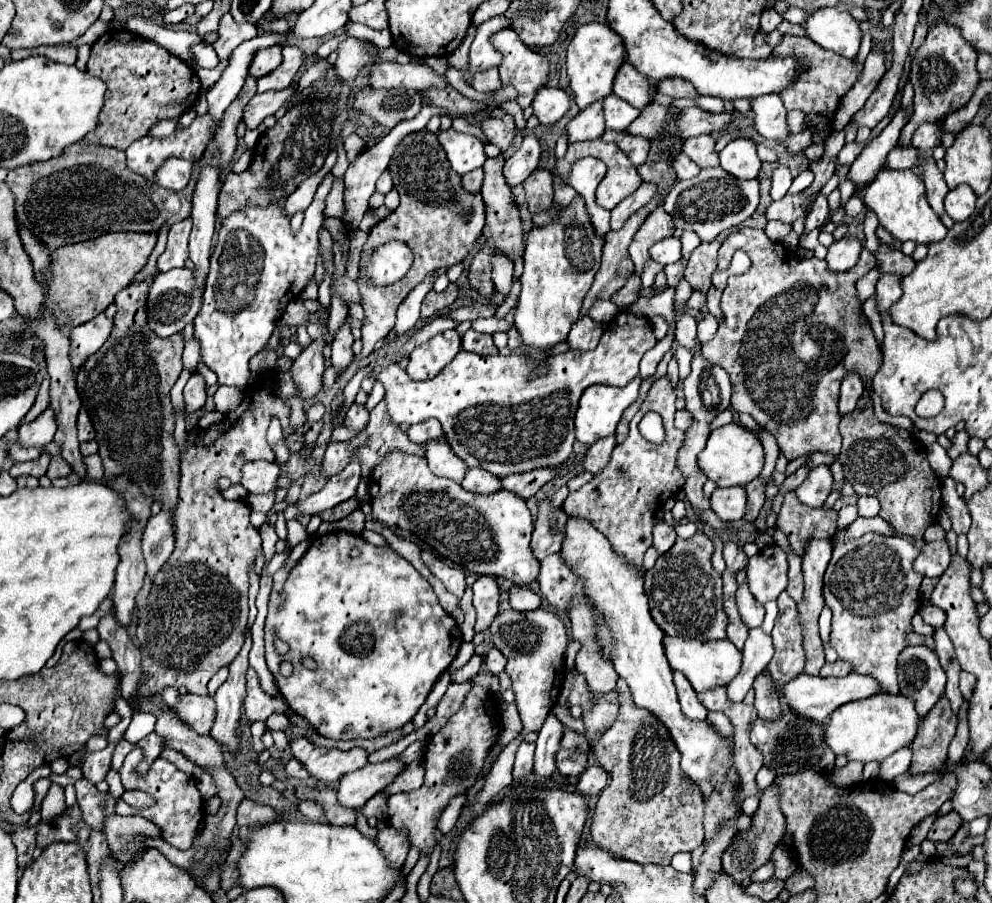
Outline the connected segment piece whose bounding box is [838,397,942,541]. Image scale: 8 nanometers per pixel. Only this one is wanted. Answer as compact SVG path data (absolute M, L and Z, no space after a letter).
M860 397L858 399L858 409L854 413L842 417L840 421L840 435L842 435L842 451L838 461L842 463L844 469L844 479L852 483L856 495L874 495L880 499L880 517L890 523L898 535L912 537L914 541L922 541L924 531L928 525L932 525L938 519L938 513L942 509L942 485L928 465L926 459L926 447L918 441L912 439L910 431L898 429L892 425L884 425L876 419L874 409L872 409L872 399L870 397Z

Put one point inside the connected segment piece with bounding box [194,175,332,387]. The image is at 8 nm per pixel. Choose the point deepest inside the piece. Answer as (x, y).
(238, 313)

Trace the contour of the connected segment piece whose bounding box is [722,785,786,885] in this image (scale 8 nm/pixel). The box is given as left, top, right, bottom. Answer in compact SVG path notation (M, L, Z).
M772 785L764 791L762 799L760 799L760 809L758 813L752 817L752 829L748 833L738 833L732 841L732 845L726 849L726 853L722 855L722 871L726 875L730 875L736 885L740 885L744 879L748 879L758 867L762 867L764 863L768 863L774 847L780 843L780 839L784 837L786 831L786 817L778 807L778 789Z

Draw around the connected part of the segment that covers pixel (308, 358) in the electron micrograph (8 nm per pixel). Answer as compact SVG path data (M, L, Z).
M316 339L308 349L304 349L292 363L290 375L298 389L298 397L308 401L322 391L322 373L324 373L324 357L322 357L324 341Z

